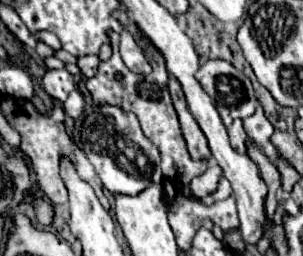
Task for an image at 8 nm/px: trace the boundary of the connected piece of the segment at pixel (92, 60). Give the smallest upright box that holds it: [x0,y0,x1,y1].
[78,55,100,77]

